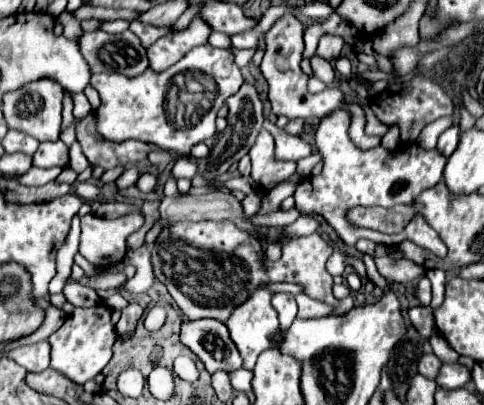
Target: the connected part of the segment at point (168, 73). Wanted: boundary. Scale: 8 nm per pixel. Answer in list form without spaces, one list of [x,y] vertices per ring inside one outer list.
[[[201,45],[161,73],[151,69],[137,77],[97,73],[91,75],[91,85],[101,97],[101,105],[95,111],[95,123],[103,139],[113,143],[139,139],[187,155],[193,145],[215,135],[217,111],[223,107],[227,97],[239,91],[243,77],[229,49]]]

